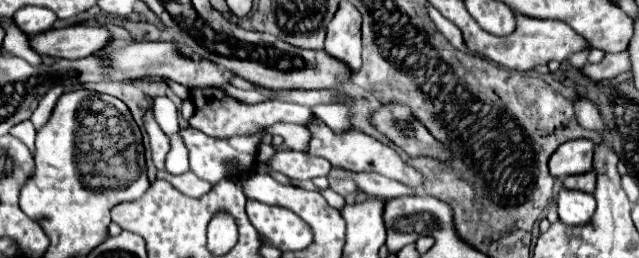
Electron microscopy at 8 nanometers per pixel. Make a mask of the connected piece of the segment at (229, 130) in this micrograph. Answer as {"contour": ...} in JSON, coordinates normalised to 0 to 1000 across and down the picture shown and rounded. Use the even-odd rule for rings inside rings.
{"contour":[[[297,341],[297,372],[304,395],[304,450],[297,457],[297,488],[326,519],[326,527],[369,527],[369,519],[394,519],[416,496],[419,481],[432,473],[460,473],[476,481],[482,473],[482,450],[488,450],[488,426],[469,403],[454,395],[435,395],[435,388],[416,388],[404,403],[385,403],[363,372],[357,372],[347,341]]]}

